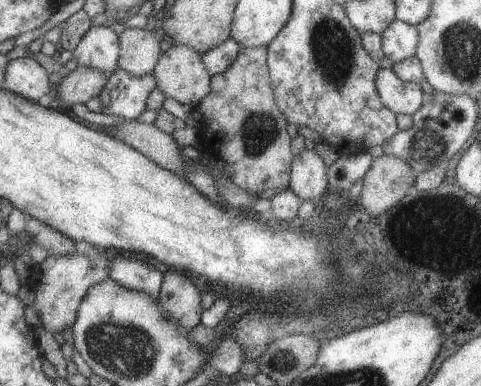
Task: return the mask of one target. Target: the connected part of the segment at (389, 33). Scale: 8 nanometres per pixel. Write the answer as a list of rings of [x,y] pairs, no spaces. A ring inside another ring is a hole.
[[[395,18],[388,28],[381,32],[381,35],[384,54],[392,62],[395,63],[416,54],[419,34],[415,25]]]

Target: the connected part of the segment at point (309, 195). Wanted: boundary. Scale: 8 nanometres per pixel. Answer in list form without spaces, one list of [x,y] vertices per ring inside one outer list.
[[[305,147],[293,156],[289,177],[289,188],[301,201],[319,204],[329,192],[327,165],[315,149]]]

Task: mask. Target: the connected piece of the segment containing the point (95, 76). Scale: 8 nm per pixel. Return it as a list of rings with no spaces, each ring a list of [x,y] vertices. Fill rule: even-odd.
[[[79,66],[76,70],[72,71],[70,76],[63,78],[60,86],[60,92],[58,97],[65,104],[87,104],[88,101],[94,97],[98,97],[102,92],[104,85],[108,82],[110,78],[110,73],[104,72],[103,70],[94,67],[83,67]]]

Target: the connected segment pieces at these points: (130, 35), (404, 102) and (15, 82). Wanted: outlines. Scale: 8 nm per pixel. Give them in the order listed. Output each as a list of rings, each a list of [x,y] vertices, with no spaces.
[[[125,27],[120,34],[120,62],[118,68],[137,77],[148,74],[158,64],[161,49],[160,38],[154,31],[140,27]]]
[[[379,68],[375,85],[381,101],[395,114],[412,116],[424,102],[425,92],[418,83],[403,81],[391,68]]]
[[[29,56],[14,59],[9,64],[6,85],[11,91],[37,103],[46,103],[48,94],[52,92],[50,72],[37,59]]]

